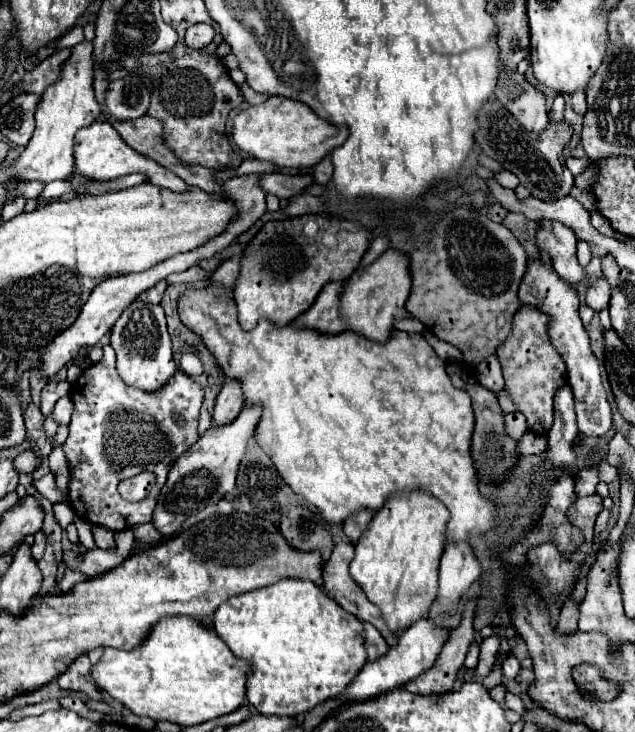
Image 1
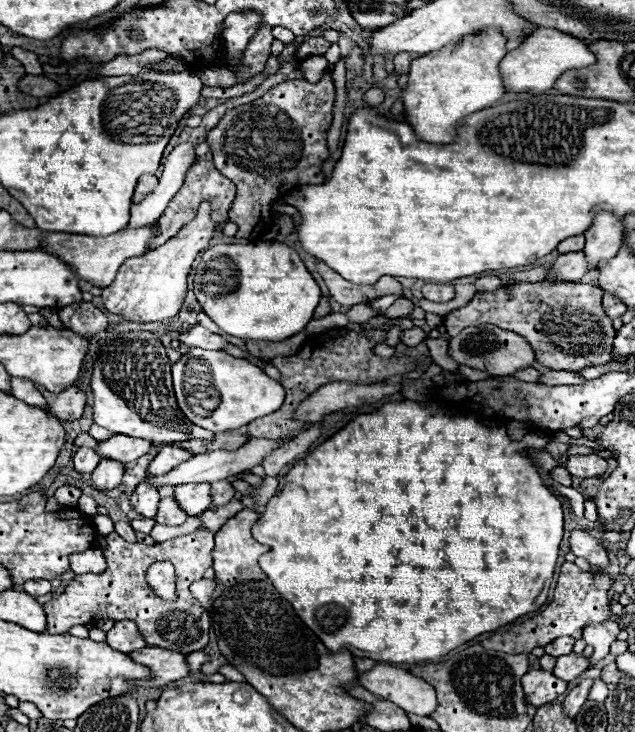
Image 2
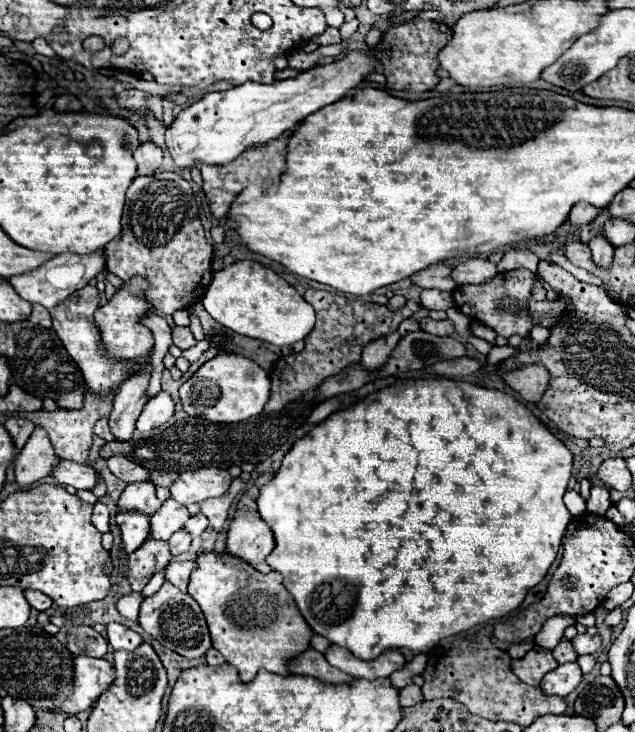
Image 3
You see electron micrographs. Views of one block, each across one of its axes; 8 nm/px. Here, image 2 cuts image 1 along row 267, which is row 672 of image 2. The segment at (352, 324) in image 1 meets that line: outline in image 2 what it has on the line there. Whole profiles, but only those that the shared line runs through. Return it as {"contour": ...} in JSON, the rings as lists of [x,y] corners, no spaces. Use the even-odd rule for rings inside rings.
{"contour":[[[376,664],[370,672],[358,676],[358,684],[410,714],[430,716],[438,706],[434,688],[402,668]]]}

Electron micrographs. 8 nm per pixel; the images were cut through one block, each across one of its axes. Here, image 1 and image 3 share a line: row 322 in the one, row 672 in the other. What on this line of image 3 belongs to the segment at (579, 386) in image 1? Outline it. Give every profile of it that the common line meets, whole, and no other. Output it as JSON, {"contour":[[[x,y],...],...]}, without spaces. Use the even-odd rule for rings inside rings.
{"contour":[[[566,662],[560,664],[558,668],[554,668],[552,672],[548,672],[542,678],[542,692],[548,696],[568,696],[572,690],[576,690],[576,686],[582,682],[582,672],[578,668],[578,664],[574,662]]]}

